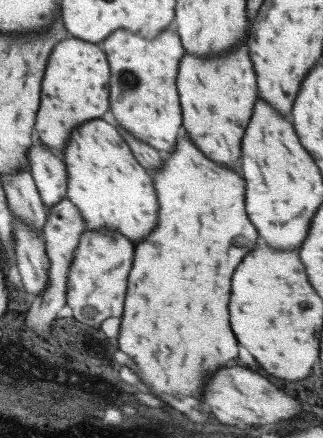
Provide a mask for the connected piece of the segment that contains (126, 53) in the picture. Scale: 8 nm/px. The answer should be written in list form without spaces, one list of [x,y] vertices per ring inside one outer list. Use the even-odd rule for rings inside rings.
[[[172,25],[151,39],[117,29],[107,35],[101,45],[109,65],[109,111],[117,125],[149,147],[171,153],[181,127],[175,79],[177,65],[183,57],[183,47]]]

